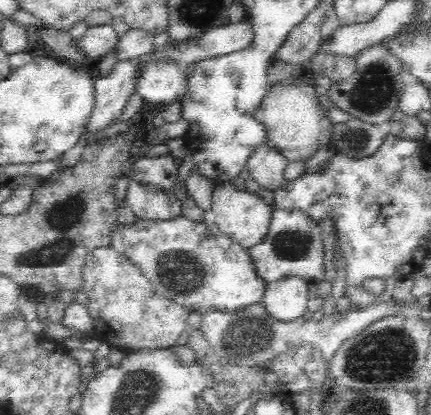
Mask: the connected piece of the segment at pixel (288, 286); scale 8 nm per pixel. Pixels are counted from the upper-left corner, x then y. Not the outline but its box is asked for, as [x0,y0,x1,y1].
[261,276,308,322]

